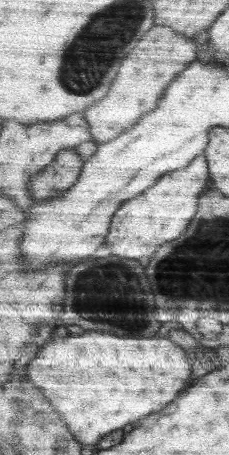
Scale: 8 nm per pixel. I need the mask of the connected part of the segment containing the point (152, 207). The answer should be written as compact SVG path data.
M200 155L188 167L164 175L152 191L148 190L144 195L124 203L124 207L119 209L120 215L113 218L112 235L108 237L108 245L114 249L112 253L128 259L152 257L162 245L182 237L200 209L198 195L206 191L210 181L210 165L207 155Z

